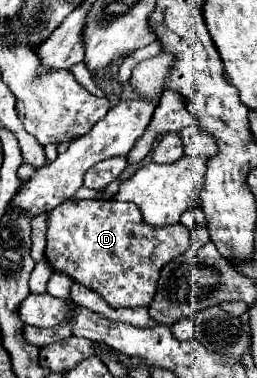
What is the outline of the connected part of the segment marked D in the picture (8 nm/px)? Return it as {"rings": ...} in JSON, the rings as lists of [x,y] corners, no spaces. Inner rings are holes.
{"rings":[[[66,200],[48,214],[46,232],[46,260],[54,272],[70,276],[74,282],[98,292],[114,308],[136,308],[148,306],[156,292],[156,280],[160,268],[168,264],[174,256],[188,250],[190,230],[178,222],[174,226],[146,226],[142,222],[142,212],[130,202],[118,200]]]}

